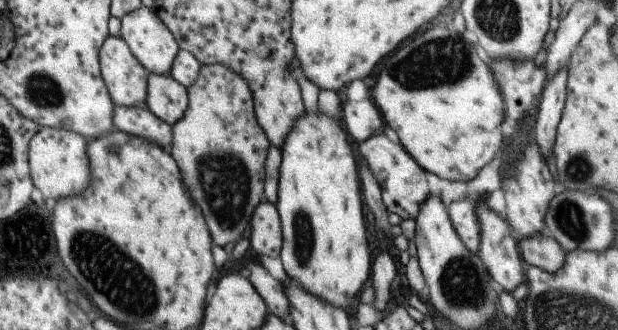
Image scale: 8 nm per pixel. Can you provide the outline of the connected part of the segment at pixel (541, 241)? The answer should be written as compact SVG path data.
M542 233L519 239L517 246L525 265L556 272L564 262L565 252L560 245Z

